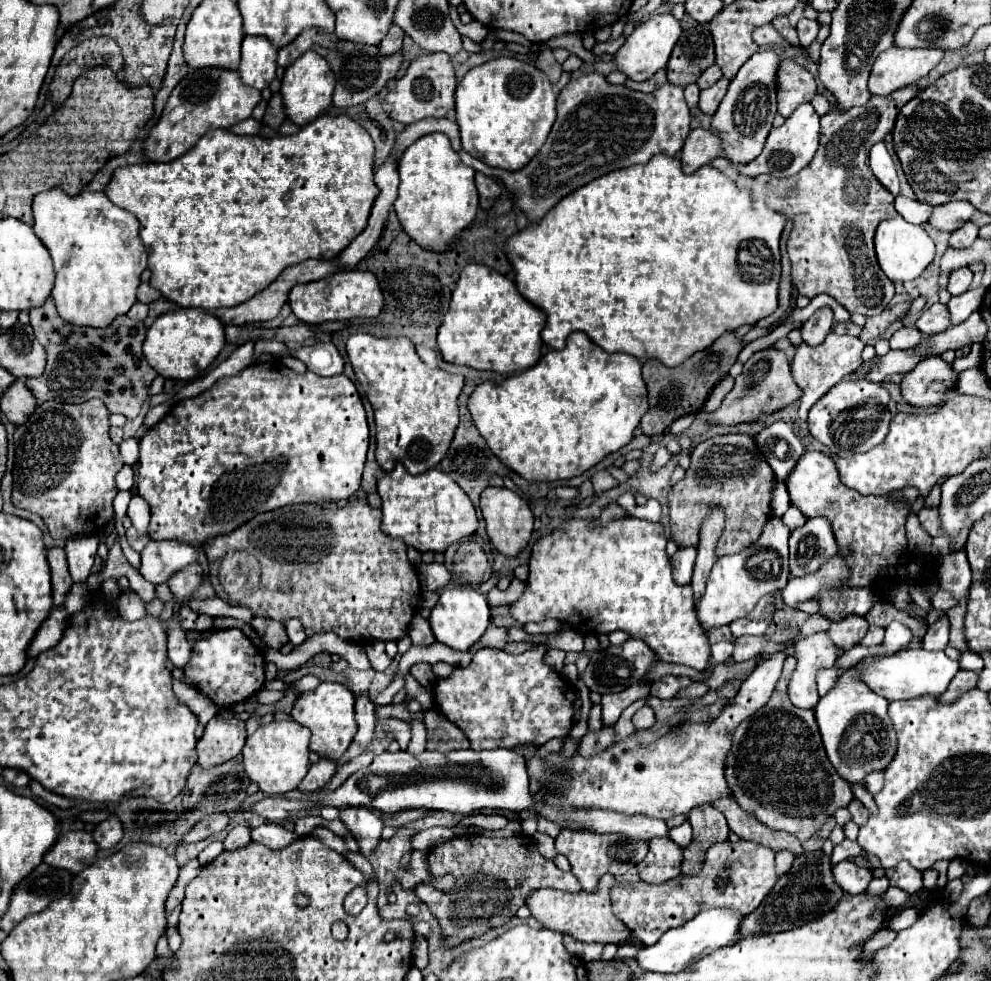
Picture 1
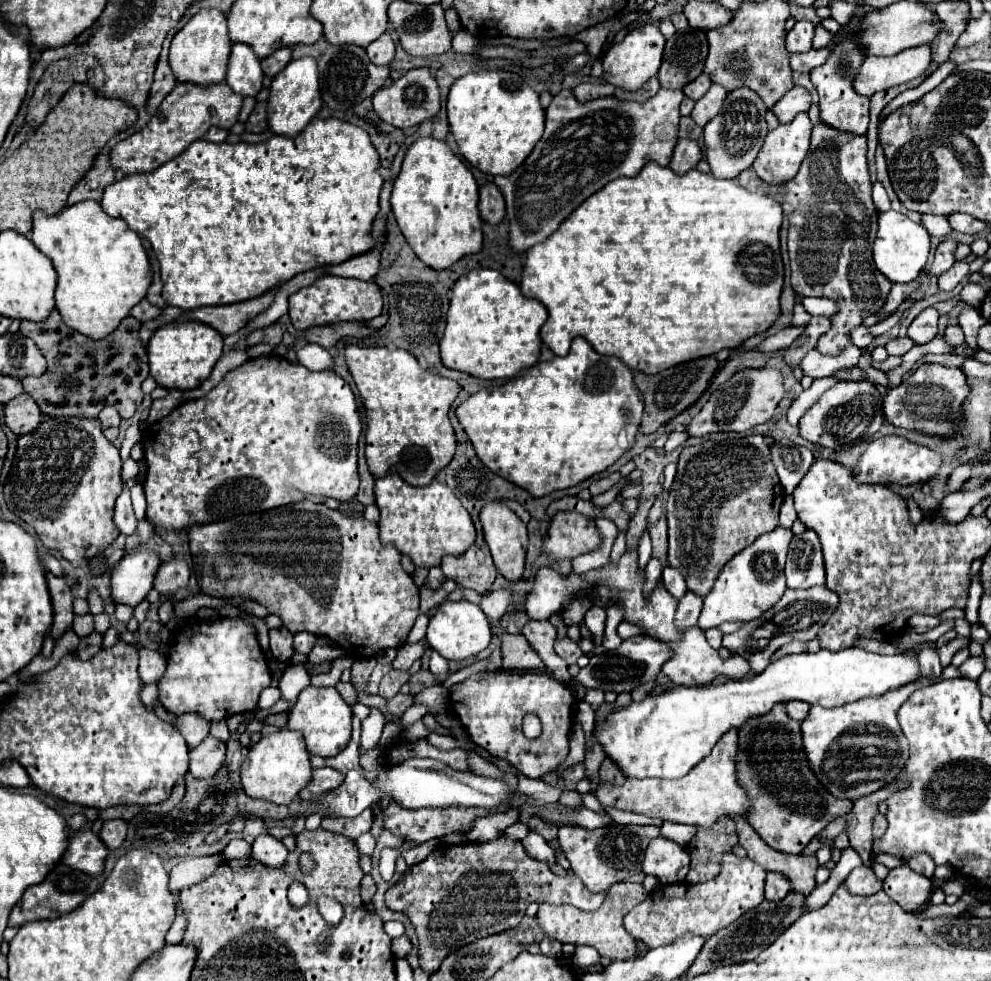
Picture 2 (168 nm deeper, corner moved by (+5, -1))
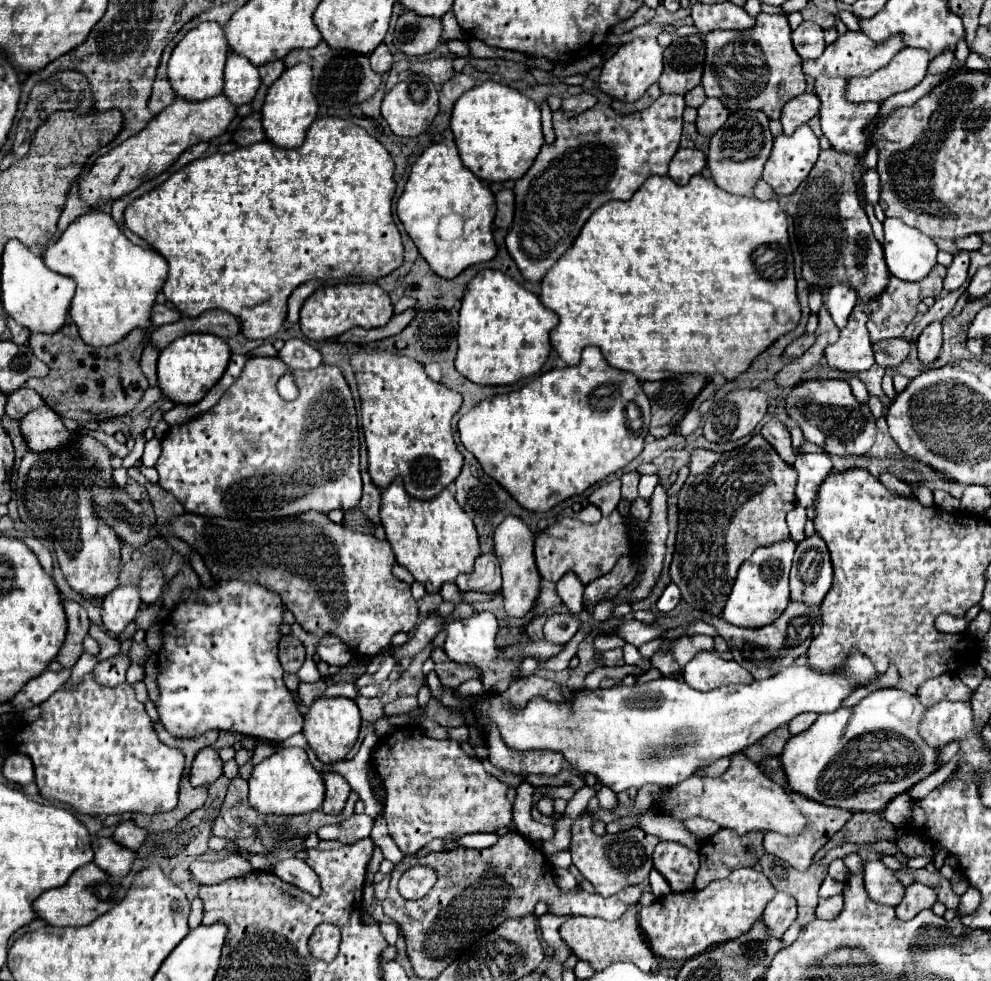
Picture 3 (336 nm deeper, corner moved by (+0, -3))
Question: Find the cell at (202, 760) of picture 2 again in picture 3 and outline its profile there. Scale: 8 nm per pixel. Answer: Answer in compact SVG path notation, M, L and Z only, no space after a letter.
M209 746L203 748L191 764L191 772L189 772L191 786L209 786L221 776L221 768L223 768L223 760L219 758L217 750Z

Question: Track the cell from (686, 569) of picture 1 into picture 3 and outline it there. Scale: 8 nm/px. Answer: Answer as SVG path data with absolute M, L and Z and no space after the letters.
M669 584L667 588L665 588L665 592L663 592L663 596L659 598L659 602L657 602L657 608L661 610L661 612L671 612L677 604L679 604L679 600L681 600L681 592L679 592L679 588L675 586L675 584Z

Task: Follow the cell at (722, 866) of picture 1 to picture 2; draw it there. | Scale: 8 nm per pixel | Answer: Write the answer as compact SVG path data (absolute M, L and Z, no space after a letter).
M734 852L722 854L720 874L702 884L672 884L656 886L644 902L634 906L624 916L624 928L636 940L642 940L648 948L656 948L672 942L682 932L694 932L698 936L712 936L714 932L730 926L744 912L756 908L764 900L766 870L750 858L738 858Z

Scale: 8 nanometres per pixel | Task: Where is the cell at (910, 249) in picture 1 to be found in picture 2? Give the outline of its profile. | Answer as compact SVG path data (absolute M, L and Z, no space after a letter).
M888 210L882 212L878 218L878 234L874 240L874 262L876 268L894 284L908 284L912 280L918 278L918 274L922 272L928 254L930 254L930 236L926 232L924 226L912 222L908 216Z

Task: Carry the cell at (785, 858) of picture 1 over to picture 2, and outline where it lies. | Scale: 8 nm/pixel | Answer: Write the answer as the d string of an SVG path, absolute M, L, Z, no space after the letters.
M768 872L766 876L766 900L782 900L790 890L788 878L784 874L772 874Z

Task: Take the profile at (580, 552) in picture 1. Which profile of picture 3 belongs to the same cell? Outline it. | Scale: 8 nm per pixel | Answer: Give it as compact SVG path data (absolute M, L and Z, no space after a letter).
M699 652L683 670L685 682L701 692L725 684L751 684L753 676L735 660L723 660L717 652Z

